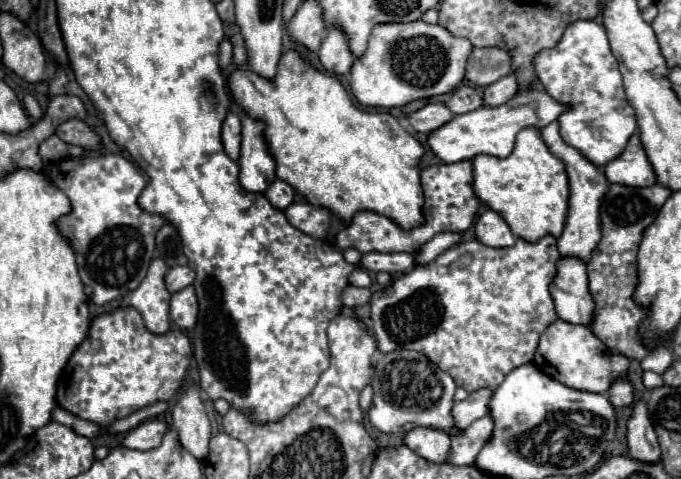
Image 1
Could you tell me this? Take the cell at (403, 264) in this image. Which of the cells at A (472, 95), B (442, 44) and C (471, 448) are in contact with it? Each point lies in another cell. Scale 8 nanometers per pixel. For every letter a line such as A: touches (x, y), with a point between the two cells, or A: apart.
A: apart
B: apart
C: apart

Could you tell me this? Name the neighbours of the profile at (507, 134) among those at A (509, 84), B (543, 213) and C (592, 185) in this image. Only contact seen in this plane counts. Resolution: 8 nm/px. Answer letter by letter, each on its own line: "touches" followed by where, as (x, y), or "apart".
A: touches (501, 104)
B: touches (510, 152)
C: touches (547, 124)

